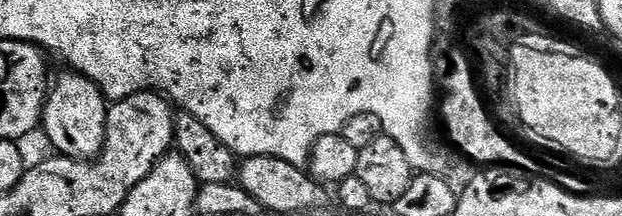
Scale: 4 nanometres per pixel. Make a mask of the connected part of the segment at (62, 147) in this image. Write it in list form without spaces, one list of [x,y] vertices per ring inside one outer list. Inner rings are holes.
[[[65,70],[61,77],[52,81],[45,97],[45,109],[41,115],[40,127],[45,136],[54,144],[56,151],[72,160],[94,159],[105,144],[105,123],[109,109],[105,95],[95,82],[80,72]]]

